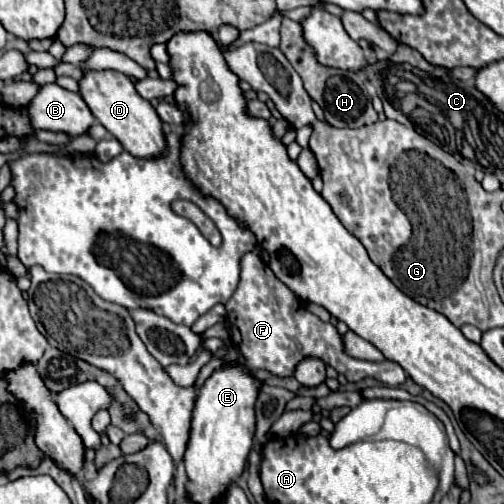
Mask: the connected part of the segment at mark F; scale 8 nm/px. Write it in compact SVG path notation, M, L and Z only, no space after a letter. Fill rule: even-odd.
M258 251L244 253L240 259L240 283L230 301L226 303L230 339L236 351L244 357L248 369L268 369L274 375L290 375L302 357L320 357L324 363L332 365L338 373L346 375L348 381L360 381L364 377L374 377L384 385L398 387L406 381L404 369L394 361L370 363L360 361L342 351L342 341L332 323L320 321L316 315L302 315L302 301L296 297L272 269L258 257Z

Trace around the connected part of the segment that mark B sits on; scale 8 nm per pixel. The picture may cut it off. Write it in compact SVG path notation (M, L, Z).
M56 83L42 85L26 109L36 129L66 133L70 137L86 135L96 121L78 93L66 91Z

